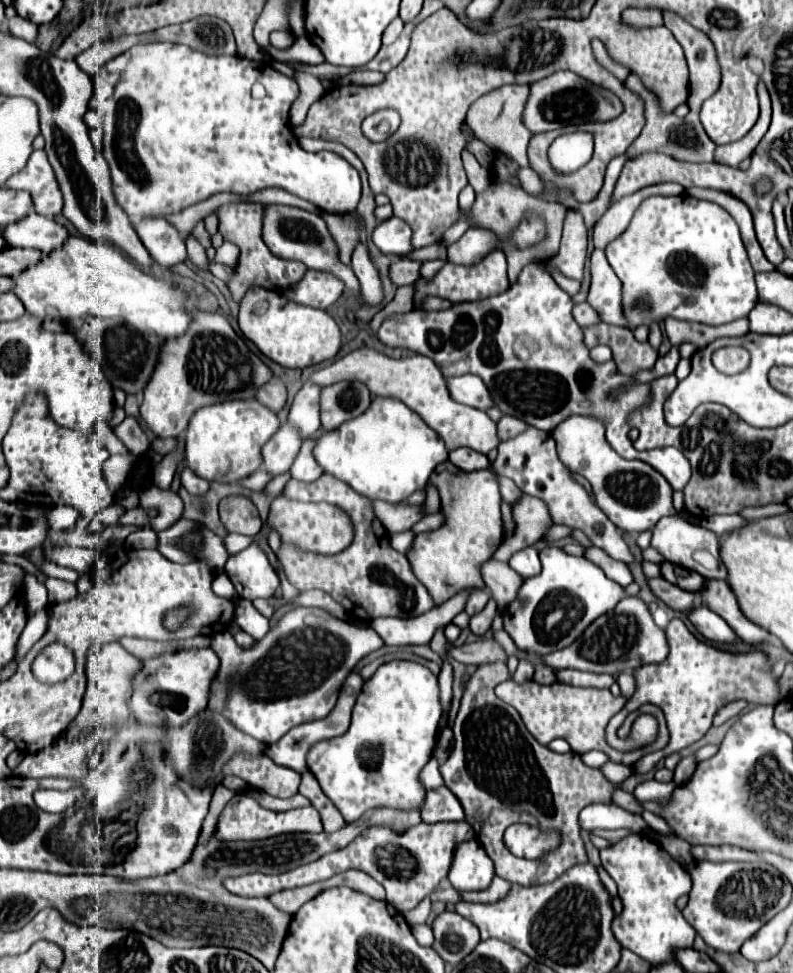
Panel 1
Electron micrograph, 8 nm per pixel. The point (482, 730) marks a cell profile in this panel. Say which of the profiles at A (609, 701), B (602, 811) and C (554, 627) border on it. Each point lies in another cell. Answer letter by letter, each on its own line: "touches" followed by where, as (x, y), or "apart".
A: touches (518, 713)
B: touches (586, 806)
C: apart

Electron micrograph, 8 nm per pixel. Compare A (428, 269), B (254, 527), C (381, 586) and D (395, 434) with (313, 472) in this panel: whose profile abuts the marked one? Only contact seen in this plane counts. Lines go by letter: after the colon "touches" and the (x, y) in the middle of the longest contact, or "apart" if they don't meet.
A: apart
B: apart
C: touches (304, 481)
D: touches (314, 457)

